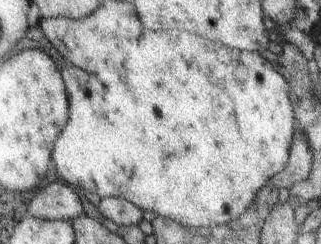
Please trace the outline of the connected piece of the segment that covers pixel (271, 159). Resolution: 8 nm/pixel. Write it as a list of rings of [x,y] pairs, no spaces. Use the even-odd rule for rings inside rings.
[[[141,29],[141,34],[139,34],[139,38],[137,38],[137,42],[133,42],[133,46],[131,46],[131,50],[129,50],[129,54],[127,54],[129,58],[127,58],[127,62],[119,68],[119,70],[109,70],[109,72],[101,72],[101,78],[97,76],[97,74],[89,74],[89,72],[85,72],[85,70],[81,70],[81,68],[75,68],[75,66],[71,66],[71,64],[65,64],[64,68],[60,70],[61,80],[63,81],[65,92],[67,95],[67,104],[69,105],[69,114],[65,123],[65,126],[61,128],[61,132],[59,132],[59,136],[57,136],[57,140],[53,143],[53,150],[51,150],[51,158],[53,158],[53,164],[55,164],[55,172],[65,180],[67,184],[72,184],[73,186],[78,186],[83,188],[83,190],[87,190],[87,192],[92,192],[93,194],[97,194],[100,199],[105,197],[115,197],[122,198],[123,200],[129,201],[133,206],[137,206],[142,211],[149,210],[149,212],[155,212],[157,215],[164,216],[165,218],[169,218],[173,222],[180,224],[181,226],[188,227],[198,227],[198,228],[208,228],[215,225],[222,225],[229,220],[233,220],[233,218],[237,218],[245,208],[247,208],[249,202],[253,200],[253,196],[257,193],[262,186],[267,185],[268,178],[271,178],[274,174],[277,174],[279,170],[281,170],[284,164],[288,159],[288,150],[290,149],[292,134],[294,131],[294,120],[293,120],[293,109],[290,103],[290,94],[289,94],[289,85],[288,82],[285,82],[285,78],[279,74],[274,68],[271,67],[271,64],[262,58],[257,52],[253,51],[242,51],[239,49],[232,49],[231,47],[226,47],[222,45],[220,42],[204,39],[200,36],[197,36],[193,33],[188,33],[187,31],[180,30],[158,30],[158,31],[146,31]],[[223,62],[237,62],[237,70],[241,72],[241,78],[231,78],[227,84],[221,80],[221,74],[217,72],[217,66],[221,68],[221,70],[231,70],[231,64],[227,66],[223,66]]]

